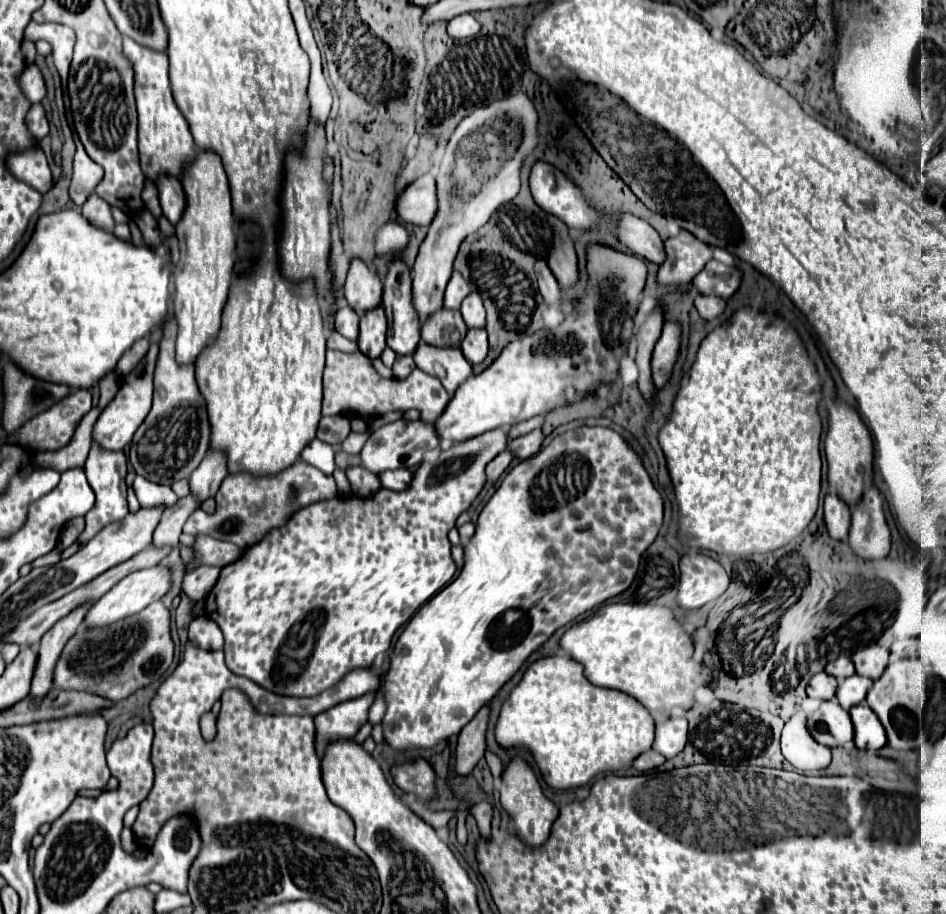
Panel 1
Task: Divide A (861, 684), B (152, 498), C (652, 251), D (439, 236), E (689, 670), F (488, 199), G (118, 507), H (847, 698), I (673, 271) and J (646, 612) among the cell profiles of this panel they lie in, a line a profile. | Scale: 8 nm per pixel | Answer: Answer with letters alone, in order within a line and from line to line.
A H
B
C
D F
E J
G
I

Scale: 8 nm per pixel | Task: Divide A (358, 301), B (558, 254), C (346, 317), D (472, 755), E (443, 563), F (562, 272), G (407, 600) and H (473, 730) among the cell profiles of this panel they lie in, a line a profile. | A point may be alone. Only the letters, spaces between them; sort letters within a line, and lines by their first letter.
A
B F
C
D H
E G

